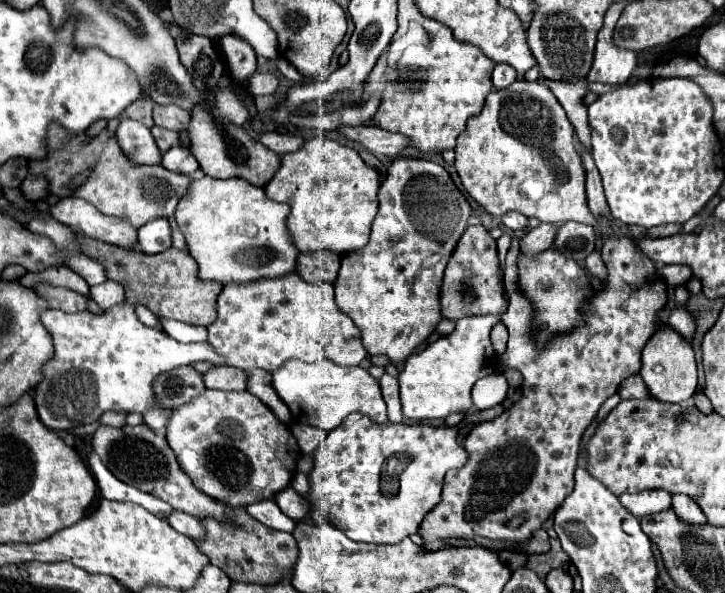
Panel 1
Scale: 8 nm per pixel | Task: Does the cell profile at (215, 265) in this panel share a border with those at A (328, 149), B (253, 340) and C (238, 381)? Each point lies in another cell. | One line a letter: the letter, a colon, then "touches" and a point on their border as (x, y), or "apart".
A: touches (285, 219)
B: touches (258, 279)
C: apart

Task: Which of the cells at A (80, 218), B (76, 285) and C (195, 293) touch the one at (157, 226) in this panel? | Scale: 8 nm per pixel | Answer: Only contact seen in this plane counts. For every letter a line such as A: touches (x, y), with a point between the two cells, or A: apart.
A: touches (136, 239)
B: apart
C: touches (152, 254)

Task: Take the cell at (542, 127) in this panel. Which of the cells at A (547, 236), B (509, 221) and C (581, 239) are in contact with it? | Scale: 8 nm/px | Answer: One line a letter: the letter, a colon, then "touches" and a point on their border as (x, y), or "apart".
A: touches (549, 222)
B: touches (517, 212)
C: touches (575, 220)

